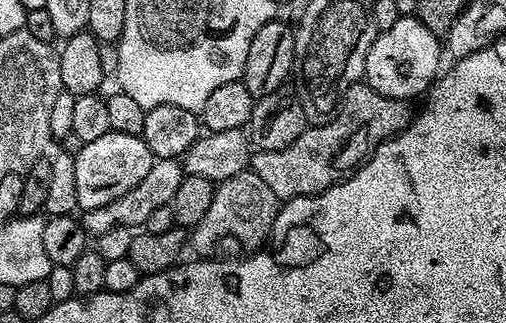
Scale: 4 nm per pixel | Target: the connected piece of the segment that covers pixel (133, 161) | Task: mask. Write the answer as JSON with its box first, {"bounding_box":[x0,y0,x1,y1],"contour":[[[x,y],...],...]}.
{"bounding_box":[75,132,153,211],"contour":[[[110,132],[101,135],[101,139],[85,141],[81,153],[75,156],[77,167],[77,203],[79,209],[86,211],[105,207],[113,199],[121,199],[125,191],[133,191],[149,175],[153,158],[142,136],[134,137],[124,133]]]}

